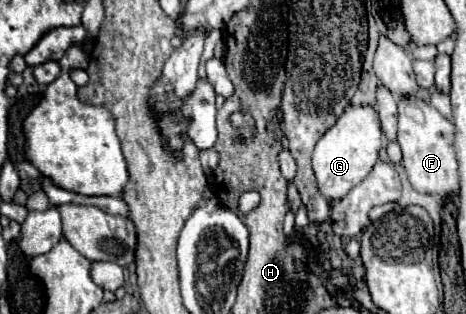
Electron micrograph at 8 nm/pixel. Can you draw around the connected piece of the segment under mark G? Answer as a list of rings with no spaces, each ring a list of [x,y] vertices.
[[[347,107],[337,123],[317,141],[313,151],[313,171],[317,177],[319,193],[329,201],[343,199],[343,195],[347,195],[367,177],[379,159],[381,145],[383,137],[377,111],[373,107]]]

